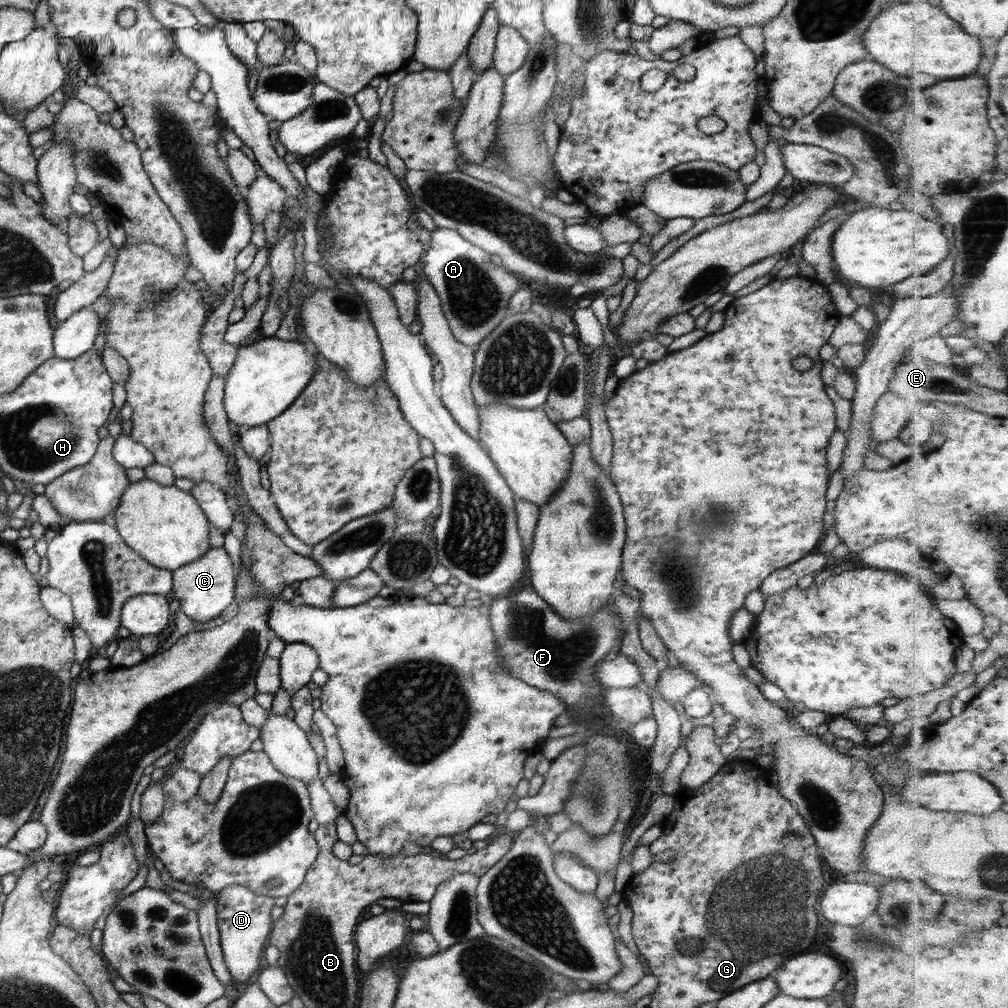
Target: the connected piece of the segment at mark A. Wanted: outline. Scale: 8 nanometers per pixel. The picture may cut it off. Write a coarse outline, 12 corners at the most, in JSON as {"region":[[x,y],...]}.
{"region":[[435,227],[420,261],[457,342],[508,314],[517,278]]}

